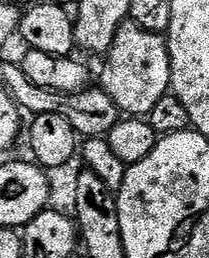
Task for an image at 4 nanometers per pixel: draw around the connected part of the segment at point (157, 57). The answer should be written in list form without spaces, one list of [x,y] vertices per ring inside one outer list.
[[[126,21],[117,28],[109,50],[103,56],[105,68],[101,71],[100,90],[108,95],[111,102],[117,107],[118,112],[129,117],[148,117],[157,106],[168,96],[171,91],[171,57],[169,44],[164,34],[143,29],[139,24]]]

